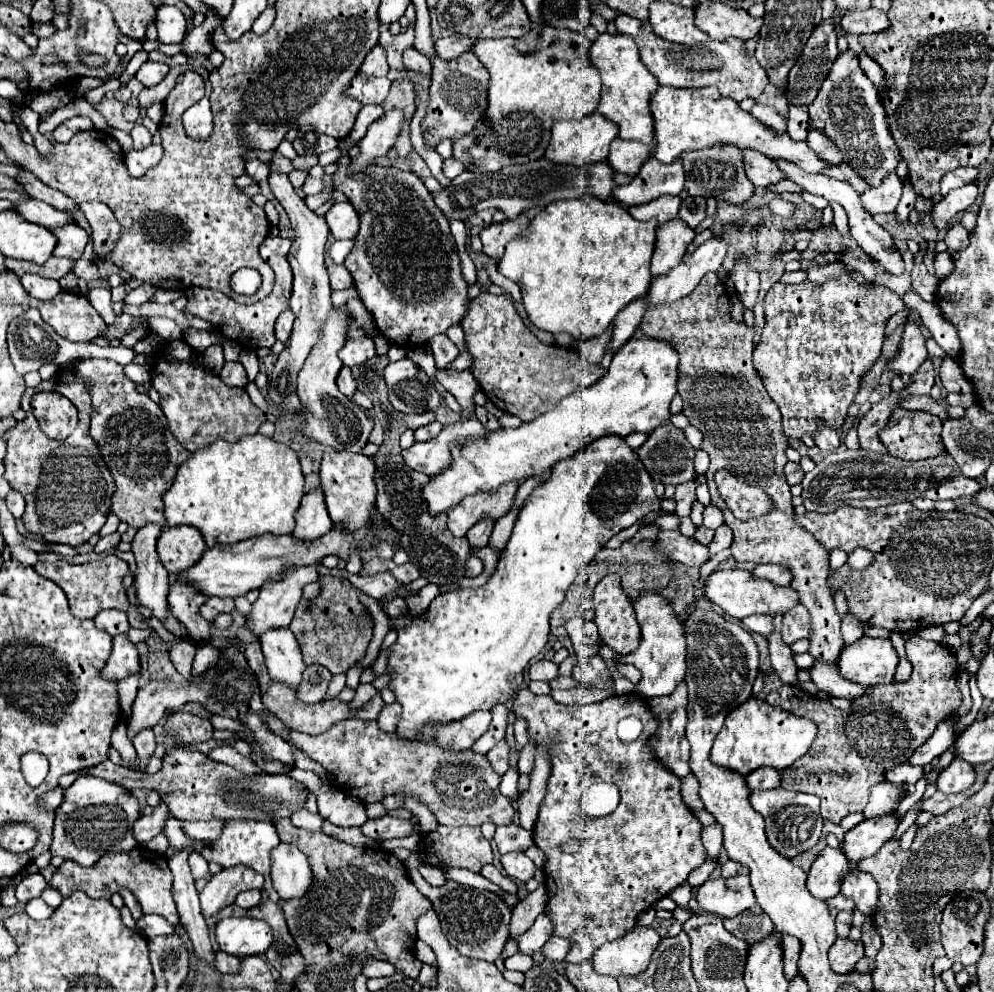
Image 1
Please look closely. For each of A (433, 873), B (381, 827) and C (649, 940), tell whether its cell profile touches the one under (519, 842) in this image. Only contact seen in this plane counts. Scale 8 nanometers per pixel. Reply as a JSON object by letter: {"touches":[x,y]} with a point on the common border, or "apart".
{"A":"apart","B":"apart","C":"apart"}

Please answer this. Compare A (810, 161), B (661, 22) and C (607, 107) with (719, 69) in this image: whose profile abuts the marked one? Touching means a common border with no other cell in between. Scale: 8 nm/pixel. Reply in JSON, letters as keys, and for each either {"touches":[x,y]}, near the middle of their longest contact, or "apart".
{"A":{"touches":[703,86]},"B":{"touches":[670,41]},"C":{"touches":[640,57]}}

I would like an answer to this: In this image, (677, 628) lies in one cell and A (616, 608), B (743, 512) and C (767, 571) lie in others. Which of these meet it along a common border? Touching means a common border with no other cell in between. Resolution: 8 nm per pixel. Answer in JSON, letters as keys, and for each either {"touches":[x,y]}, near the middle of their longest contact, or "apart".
{"A":{"touches":[639,630]},"B":"apart","C":"apart"}

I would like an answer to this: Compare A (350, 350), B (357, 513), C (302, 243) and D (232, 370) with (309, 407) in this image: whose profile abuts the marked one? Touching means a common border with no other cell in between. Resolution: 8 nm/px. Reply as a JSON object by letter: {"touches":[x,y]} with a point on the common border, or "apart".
{"A":{"touches":[338,353]},"B":{"touches":[346,450]},"C":{"touches":[305,360]},"D":"apart"}

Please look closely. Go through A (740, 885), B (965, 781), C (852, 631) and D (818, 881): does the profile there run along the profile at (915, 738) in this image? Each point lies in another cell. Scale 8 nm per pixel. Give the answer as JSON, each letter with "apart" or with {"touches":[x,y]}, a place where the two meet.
{"A":"apart","B":"apart","C":"apart","D":"apart"}

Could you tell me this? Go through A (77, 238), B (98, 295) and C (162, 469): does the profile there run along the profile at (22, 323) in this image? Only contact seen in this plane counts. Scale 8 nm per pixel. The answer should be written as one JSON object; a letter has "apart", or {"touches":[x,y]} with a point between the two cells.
{"A":"apart","B":"apart","C":{"touches":[105,358]}}

